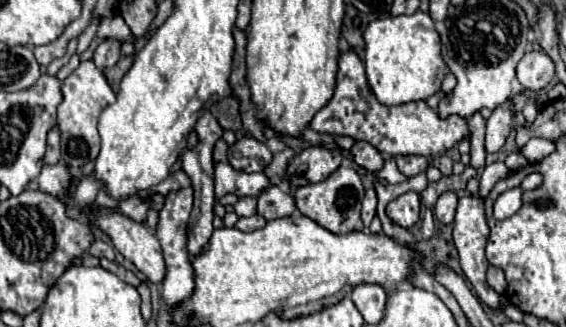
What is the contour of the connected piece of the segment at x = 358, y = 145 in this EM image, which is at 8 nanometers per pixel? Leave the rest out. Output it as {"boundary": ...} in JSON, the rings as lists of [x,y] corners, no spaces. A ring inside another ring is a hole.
{"boundary":[[[355,142],[355,144],[351,146],[349,154],[355,158],[355,164],[357,164],[357,166],[361,166],[361,168],[373,172],[373,174],[375,174],[377,170],[381,170],[381,166],[383,166],[381,154],[379,154],[369,142]]]}

